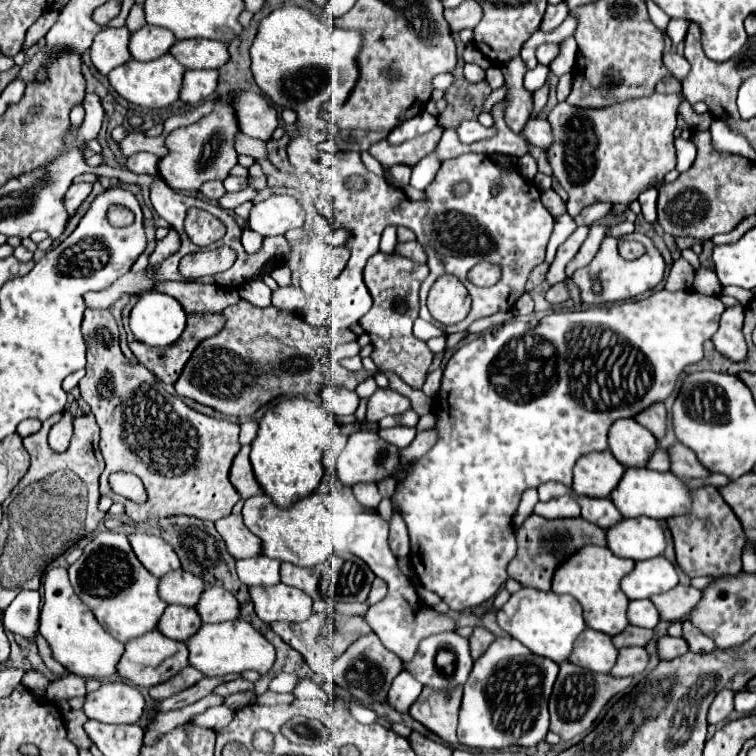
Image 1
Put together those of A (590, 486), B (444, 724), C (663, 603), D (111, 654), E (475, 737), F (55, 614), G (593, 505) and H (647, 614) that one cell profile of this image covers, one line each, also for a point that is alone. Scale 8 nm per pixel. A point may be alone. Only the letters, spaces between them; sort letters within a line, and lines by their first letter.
A
B
C
D F
E
G
H

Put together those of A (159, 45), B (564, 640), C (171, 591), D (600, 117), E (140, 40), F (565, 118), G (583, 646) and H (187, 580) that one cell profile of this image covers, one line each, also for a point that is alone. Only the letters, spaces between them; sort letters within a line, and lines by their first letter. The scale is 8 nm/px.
A E
B
C H
D F
G

